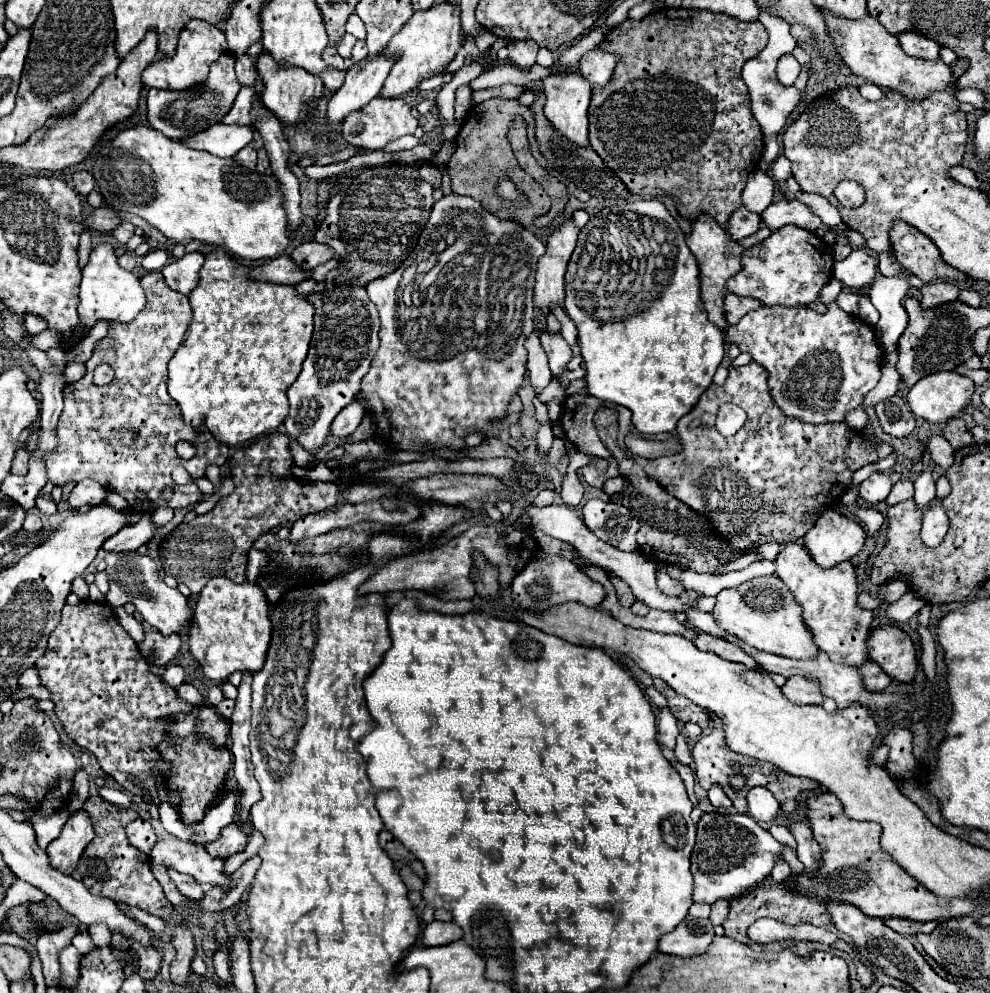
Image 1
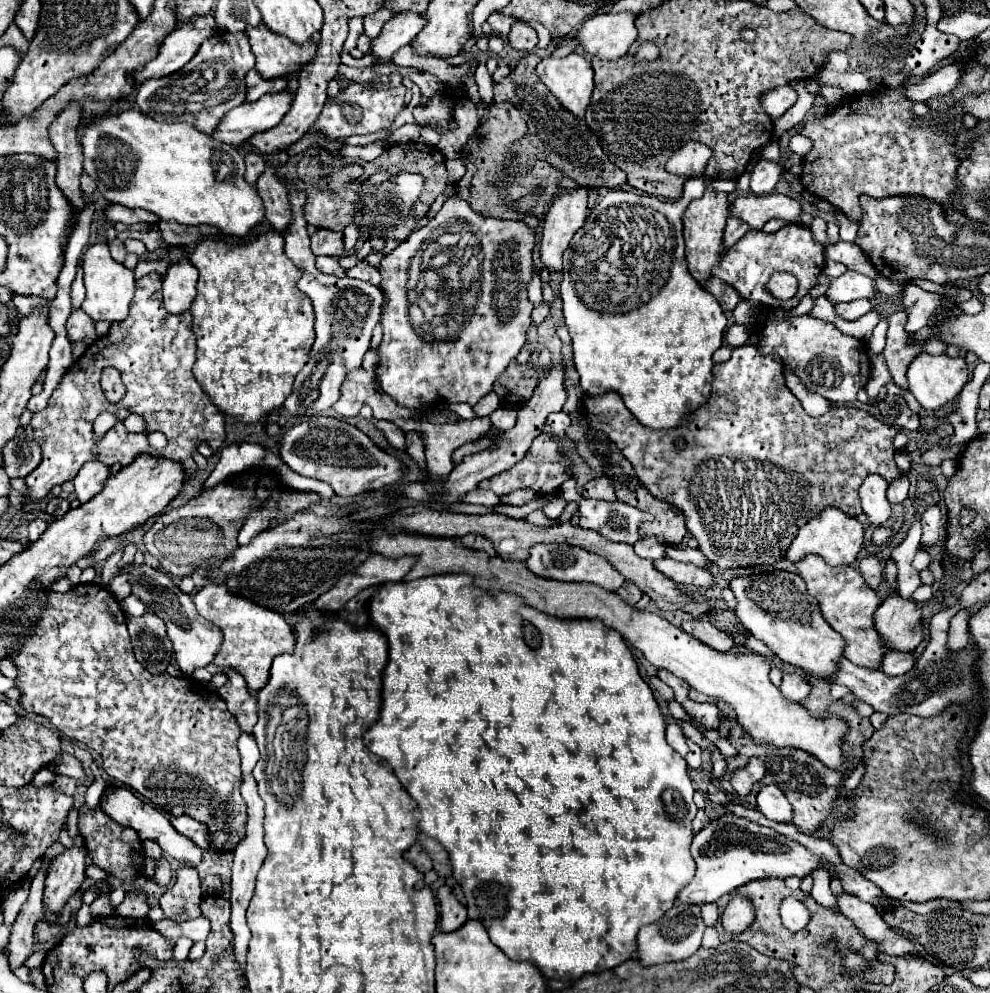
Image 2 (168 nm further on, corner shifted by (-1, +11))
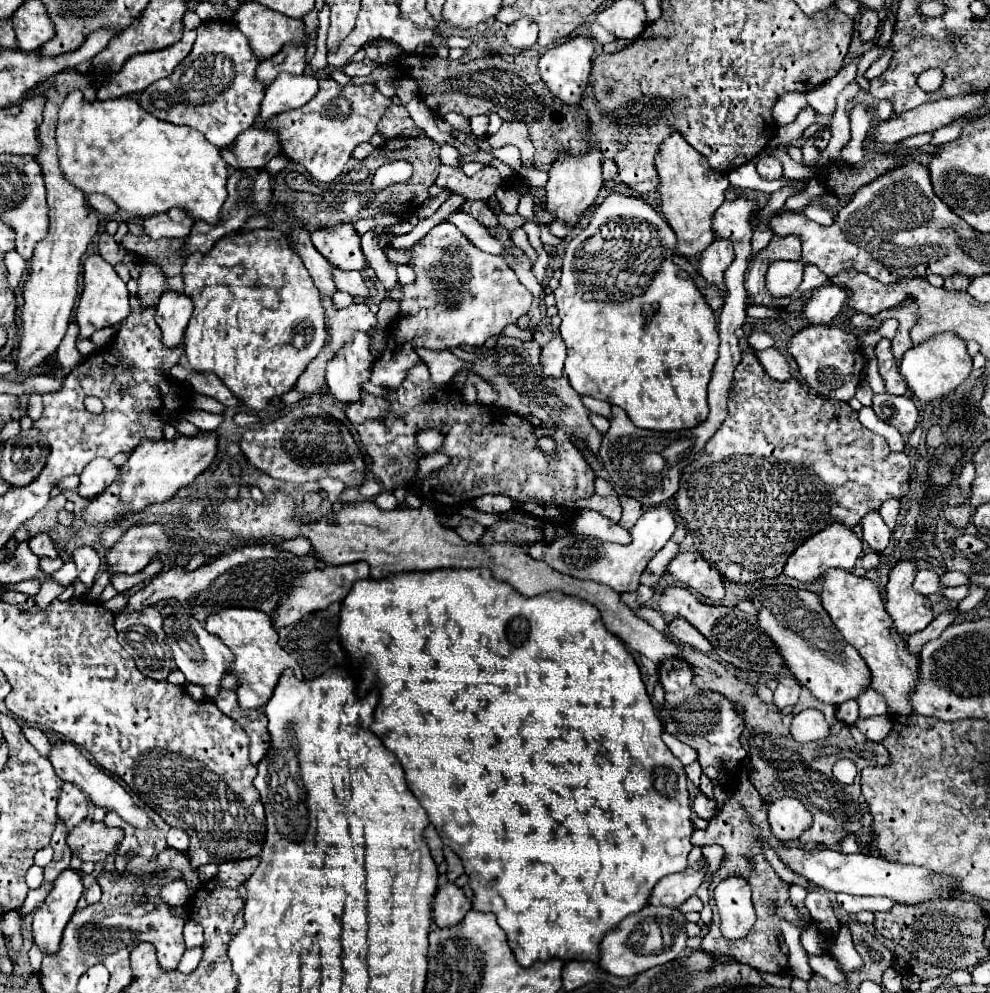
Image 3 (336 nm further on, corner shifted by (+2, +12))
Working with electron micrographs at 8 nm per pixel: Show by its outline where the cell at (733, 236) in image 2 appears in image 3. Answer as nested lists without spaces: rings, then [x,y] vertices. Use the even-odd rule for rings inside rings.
[[[718,238],[714,240],[706,252],[702,252],[700,256],[700,274],[716,284],[722,290],[724,296],[724,280],[722,280],[722,272],[730,266],[730,260],[734,260],[734,250],[732,250],[732,240],[728,238]]]

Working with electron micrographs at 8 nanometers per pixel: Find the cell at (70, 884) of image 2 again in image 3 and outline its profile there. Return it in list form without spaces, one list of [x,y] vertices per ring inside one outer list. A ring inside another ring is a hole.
[[[66,868],[54,880],[52,890],[46,900],[34,912],[32,934],[34,942],[42,948],[42,952],[56,952],[60,946],[60,938],[64,926],[76,910],[76,902],[84,892],[84,882],[80,870]]]

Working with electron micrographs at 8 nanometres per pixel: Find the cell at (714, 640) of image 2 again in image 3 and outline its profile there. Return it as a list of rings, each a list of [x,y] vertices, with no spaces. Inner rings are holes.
[[[674,618],[674,620],[668,624],[668,628],[670,628],[670,634],[672,634],[676,640],[680,640],[680,642],[684,642],[684,644],[690,644],[694,650],[700,650],[700,652],[704,652],[704,654],[708,654],[708,652],[712,650],[712,646],[710,646],[710,642],[706,640],[706,636],[702,636],[690,622],[686,622],[686,620],[682,620],[682,618]]]

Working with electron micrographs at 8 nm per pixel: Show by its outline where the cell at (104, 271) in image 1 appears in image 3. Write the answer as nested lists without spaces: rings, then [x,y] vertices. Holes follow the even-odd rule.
[[[90,254],[84,260],[84,290],[76,308],[76,322],[80,326],[80,332],[77,343],[89,339],[92,332],[104,328],[104,326],[112,326],[112,324],[120,324],[120,320],[124,320],[130,312],[130,304],[128,304],[128,288],[126,282],[116,274],[116,270],[100,256],[100,254]]]

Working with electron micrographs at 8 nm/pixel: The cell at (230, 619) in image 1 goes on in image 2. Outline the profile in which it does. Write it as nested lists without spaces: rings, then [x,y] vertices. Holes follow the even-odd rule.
[[[207,583],[203,589],[197,591],[193,597],[197,613],[205,617],[207,621],[215,623],[223,631],[223,645],[215,657],[215,665],[219,667],[231,667],[237,669],[245,677],[249,691],[259,691],[265,687],[265,681],[269,679],[269,669],[275,659],[275,655],[281,653],[293,653],[295,649],[295,635],[293,629],[287,625],[287,621],[259,605],[255,605],[249,599],[235,597],[227,591],[225,585]]]

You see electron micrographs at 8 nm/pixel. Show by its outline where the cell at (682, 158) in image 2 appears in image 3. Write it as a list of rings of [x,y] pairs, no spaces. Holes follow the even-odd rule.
[[[672,134],[664,140],[664,144],[660,144],[660,152],[654,162],[660,176],[658,192],[662,196],[662,214],[672,224],[678,238],[676,254],[684,258],[696,258],[716,240],[712,218],[726,200],[724,192],[728,190],[730,182],[724,174],[714,172],[706,164],[706,158],[696,152],[680,134]]]

